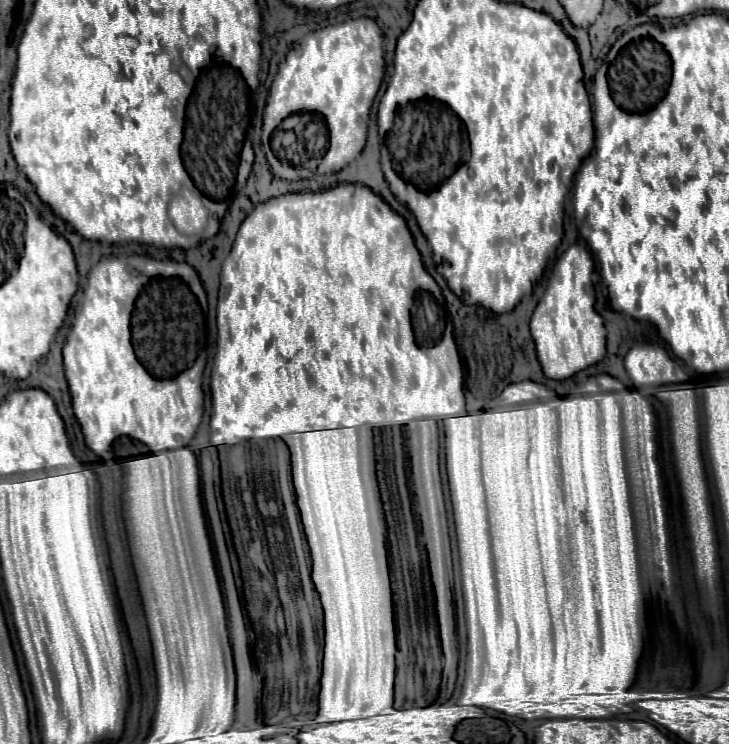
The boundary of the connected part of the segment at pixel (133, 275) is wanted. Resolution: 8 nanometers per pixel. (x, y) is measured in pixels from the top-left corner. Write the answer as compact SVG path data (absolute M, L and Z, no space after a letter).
M137 254L124 258L115 255L100 256L98 262L94 264L94 268L88 270L88 274L86 274L82 297L71 303L75 318L67 335L66 344L64 344L64 370L66 370L70 394L74 398L72 400L74 414L84 430L86 444L102 458L106 458L106 450L108 450L108 458L112 456L112 444L120 436L140 440L142 444L146 444L150 448L150 452L182 448L184 444L188 444L194 438L194 432L202 420L204 412L202 375L206 366L204 348L200 348L200 352L196 352L196 358L192 358L192 362L186 370L182 370L174 378L160 378L158 380L158 378L150 376L150 372L138 362L134 346L132 346L130 316L134 310L134 302L136 302L142 286L146 284L146 280L154 278L154 276L180 278L180 282L188 286L192 296L196 296L198 306L206 310L206 306L208 306L206 292L204 292L202 282L192 266L188 266L186 262L154 260L146 255Z

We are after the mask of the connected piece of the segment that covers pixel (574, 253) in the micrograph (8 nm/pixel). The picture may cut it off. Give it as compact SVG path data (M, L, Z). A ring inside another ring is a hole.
M586 244L570 246L556 262L548 288L538 302L530 332L536 342L536 354L542 370L552 380L564 380L576 372L600 362L606 354L604 318L596 312L596 288L592 282L594 256Z

